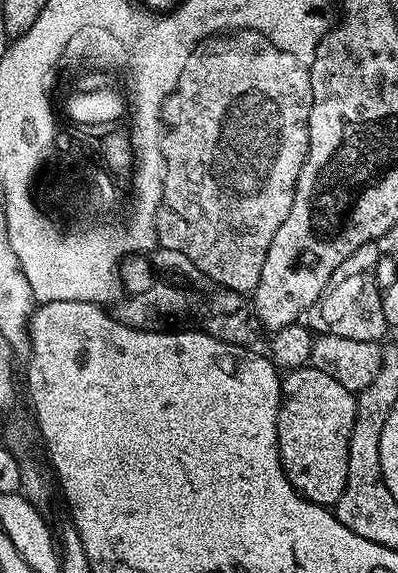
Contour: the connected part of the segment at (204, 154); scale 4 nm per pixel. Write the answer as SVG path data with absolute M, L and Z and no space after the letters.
M232 30L226 34L216 34L213 38L206 38L203 42L199 42L193 52L189 52L189 60L185 60L185 68L181 71L181 80L177 84L175 91L168 96L163 105L161 115L161 145L163 148L163 200L162 205L165 209L162 211L161 217L157 222L157 238L161 243L164 242L171 250L176 250L183 258L188 258L201 273L207 278L212 278L216 282L216 287L225 290L236 290L241 295L250 295L257 288L257 284L261 280L261 270L265 268L265 256L269 256L269 244L273 244L273 236L277 236L277 228L281 228L281 224L285 224L285 216L289 216L289 208L293 208L293 200L295 199L295 189L298 186L298 180L301 176L301 168L305 164L305 156L309 152L309 112L313 105L313 88L311 87L311 71L304 63L297 60L297 56L289 56L289 52L281 52L281 48L277 48L277 44L273 44L265 36L261 36L259 30Z

